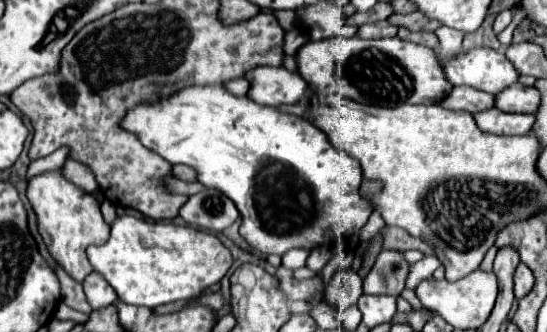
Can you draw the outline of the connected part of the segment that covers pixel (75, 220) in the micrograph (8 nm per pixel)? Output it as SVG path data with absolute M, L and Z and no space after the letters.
M60 170L44 172L28 182L26 198L32 204L38 220L38 232L46 244L50 256L66 270L70 278L76 282L84 282L84 278L92 272L92 264L88 262L86 248L90 244L102 244L110 236L110 226L104 222L102 212L96 200L76 188L72 182L64 180Z

